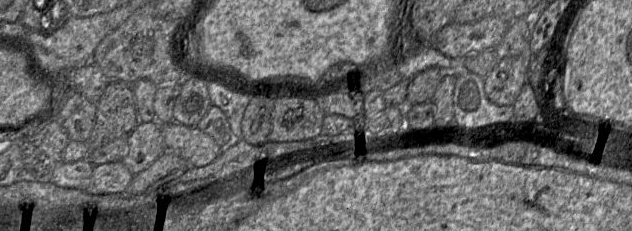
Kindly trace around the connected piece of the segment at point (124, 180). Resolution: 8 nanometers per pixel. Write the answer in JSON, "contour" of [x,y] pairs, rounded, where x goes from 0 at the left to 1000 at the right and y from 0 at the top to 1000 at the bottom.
{"contour":[[[193,693],[153,714],[149,723],[142,775],[139,775],[139,801],[136,814],[123,823],[136,823],[139,835],[147,844],[195,835],[207,792],[210,762],[212,758],[206,745]]]}

